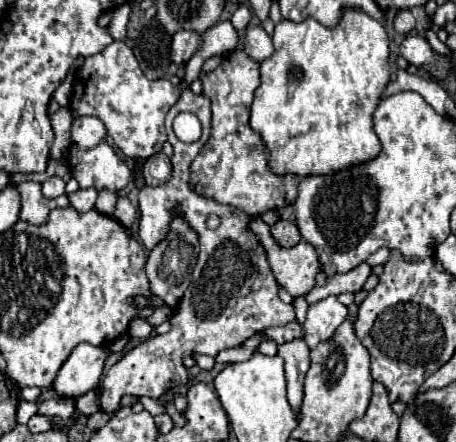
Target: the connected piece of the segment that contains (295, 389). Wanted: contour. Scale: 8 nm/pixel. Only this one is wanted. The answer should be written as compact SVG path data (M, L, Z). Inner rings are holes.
M291 341L289 345L279 345L279 353L285 361L285 381L287 381L287 401L293 413L299 417L303 401L303 381L309 369L309 347L305 341Z

